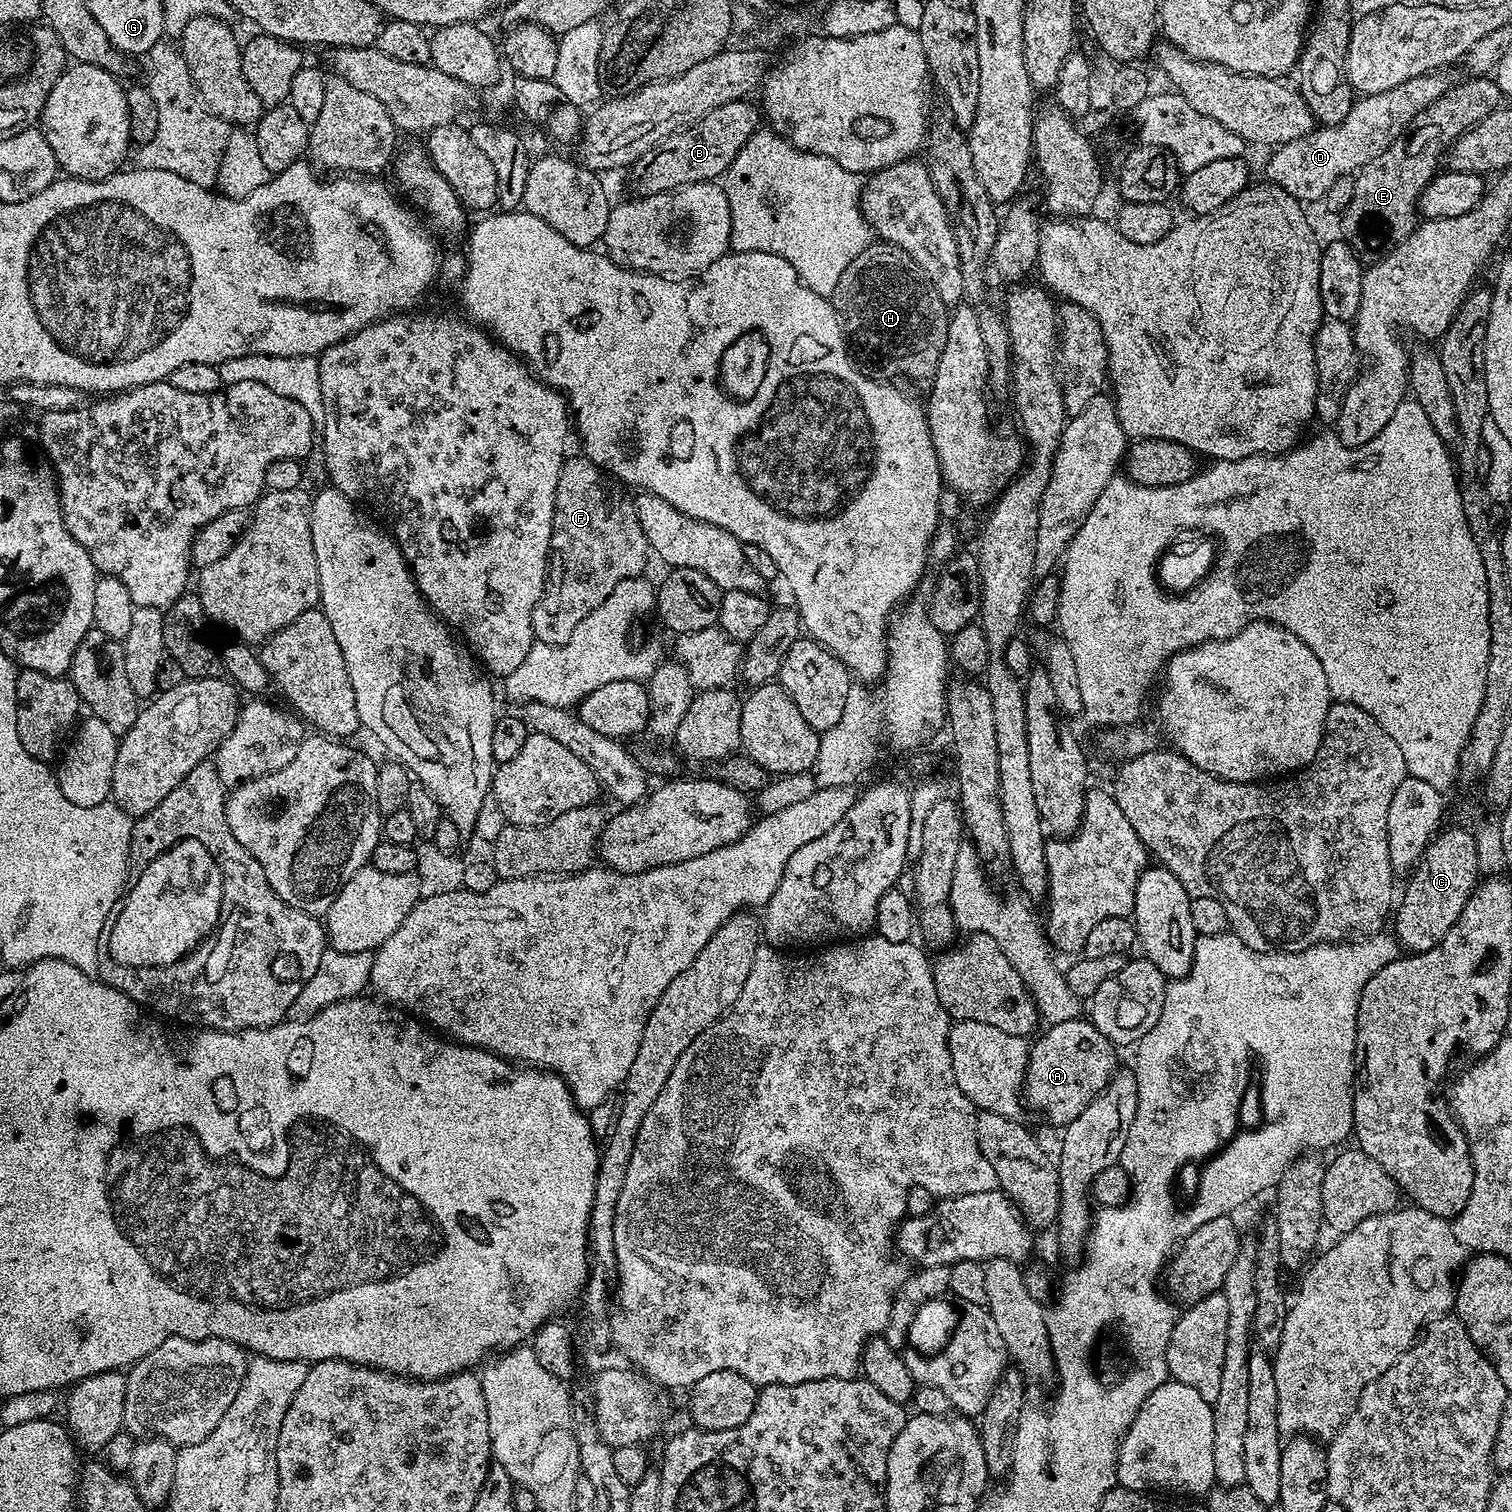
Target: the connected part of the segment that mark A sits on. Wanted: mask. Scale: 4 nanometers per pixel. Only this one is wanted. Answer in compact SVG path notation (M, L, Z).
M1088 1018L1058 1022L1047 1031L1045 1036L1037 1035L1031 1041L1022 1092L1028 1095L1034 1111L1041 1112L1052 1124L1067 1126L1094 1102L1096 1095L1118 1071L1118 1048Z

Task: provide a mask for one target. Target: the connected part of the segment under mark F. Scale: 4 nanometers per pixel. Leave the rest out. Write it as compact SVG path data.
M569 455L558 474L558 490L554 498L554 518L552 519L552 546L548 562L548 582L544 586L542 598L534 606L532 615L532 635L542 644L565 644L574 634L574 626L590 614L590 610L598 610L606 598L614 591L614 586L625 578L641 575L648 564L650 549L646 542L646 534L642 534L642 522L638 522L638 514L633 497L604 469L590 462L587 456Z

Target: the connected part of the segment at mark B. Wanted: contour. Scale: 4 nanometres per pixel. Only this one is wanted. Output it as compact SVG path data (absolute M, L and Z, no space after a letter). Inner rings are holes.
M751 99L726 102L726 106L718 106L718 110L710 110L695 124L670 134L662 142L658 142L642 158L630 165L628 188L633 197L662 194L666 190L674 190L678 186L697 184L698 182L716 182L728 171L734 158L744 148L752 135L761 127L762 112L752 105Z

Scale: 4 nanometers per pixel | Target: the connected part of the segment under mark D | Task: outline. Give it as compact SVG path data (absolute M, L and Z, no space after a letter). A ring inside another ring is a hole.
M1435 72L1419 76L1418 78L1410 78L1407 82L1402 82L1399 86L1394 86L1391 90L1384 90L1381 94L1363 95L1359 97L1352 105L1352 108L1343 119L1342 123L1315 127L1313 131L1304 137L1294 139L1288 143L1279 145L1270 155L1266 164L1268 168L1267 179L1286 190L1296 200L1301 203L1310 204L1310 202L1318 203L1325 199L1330 190L1330 186L1338 178L1358 172L1368 161L1372 161L1382 150L1386 150L1400 136L1411 127L1412 120L1430 106L1434 99L1441 97L1442 94L1450 87L1443 73Z

